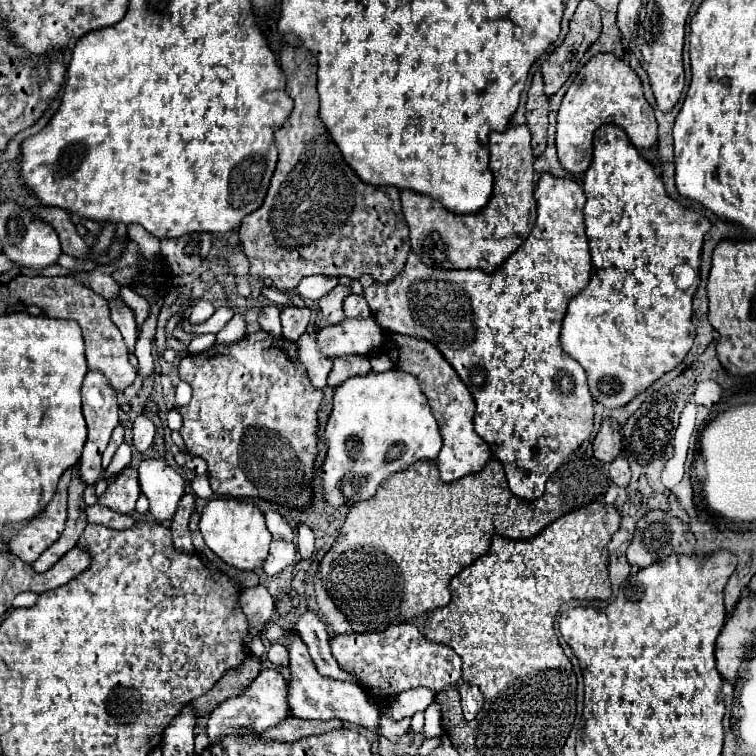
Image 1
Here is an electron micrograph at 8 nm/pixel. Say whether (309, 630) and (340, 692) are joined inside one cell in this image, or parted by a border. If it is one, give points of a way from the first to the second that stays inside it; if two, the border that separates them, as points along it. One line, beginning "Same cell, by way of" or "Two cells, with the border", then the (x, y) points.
Two cells, with the border (292, 628), (299, 632), (301, 639), (303, 639), (308, 647), (312, 662), (321, 675), (339, 681), (355, 683), (363, 691), (367, 691)

